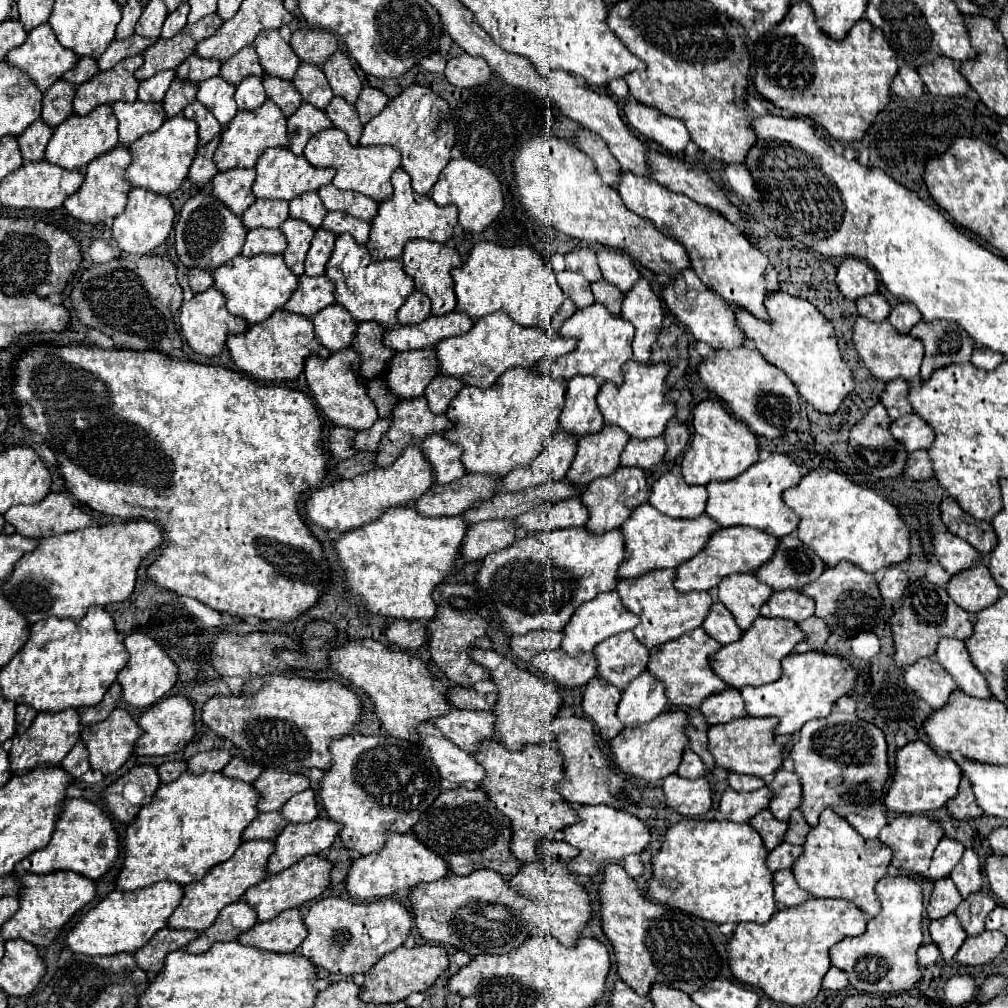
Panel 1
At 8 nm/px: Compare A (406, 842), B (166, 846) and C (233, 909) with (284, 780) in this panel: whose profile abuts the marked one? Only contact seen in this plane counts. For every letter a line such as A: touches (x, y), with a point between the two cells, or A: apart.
A: apart
B: touches (257, 797)
C: apart

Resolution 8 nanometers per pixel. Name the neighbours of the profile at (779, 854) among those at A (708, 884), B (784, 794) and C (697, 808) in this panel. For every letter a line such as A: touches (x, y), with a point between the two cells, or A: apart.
A: touches (766, 863)
B: apart
C: apart

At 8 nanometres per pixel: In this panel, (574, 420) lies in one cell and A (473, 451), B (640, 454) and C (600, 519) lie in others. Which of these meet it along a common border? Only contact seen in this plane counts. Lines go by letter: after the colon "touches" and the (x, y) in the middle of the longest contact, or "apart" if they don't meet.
A: touches (563, 404)
B: apart
C: apart

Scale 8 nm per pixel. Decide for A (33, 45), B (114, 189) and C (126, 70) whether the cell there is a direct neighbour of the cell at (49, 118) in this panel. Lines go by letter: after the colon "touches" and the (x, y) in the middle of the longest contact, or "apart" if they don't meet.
A: touches (51, 85)
B: apart
C: touches (72, 100)

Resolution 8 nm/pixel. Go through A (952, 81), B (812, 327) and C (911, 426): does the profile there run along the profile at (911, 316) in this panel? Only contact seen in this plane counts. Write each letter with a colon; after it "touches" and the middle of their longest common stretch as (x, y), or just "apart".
A: apart
B: apart
C: apart

